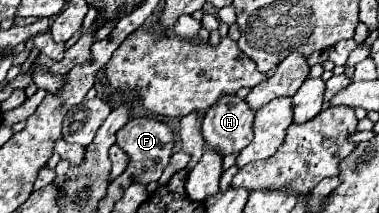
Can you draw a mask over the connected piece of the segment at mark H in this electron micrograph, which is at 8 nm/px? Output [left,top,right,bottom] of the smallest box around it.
[202,95,254,155]

